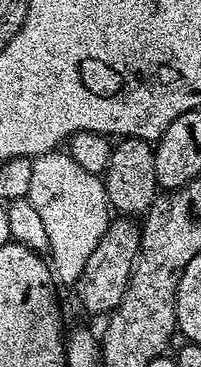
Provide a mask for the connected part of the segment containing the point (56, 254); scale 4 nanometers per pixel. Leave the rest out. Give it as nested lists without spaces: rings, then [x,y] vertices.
[[[63,149],[34,156],[31,164],[33,174],[26,199],[37,209],[49,236],[49,263],[54,278],[74,285],[85,269],[85,261],[89,261],[93,249],[97,249],[97,241],[107,232],[109,204],[103,194],[103,179],[81,169]]]

